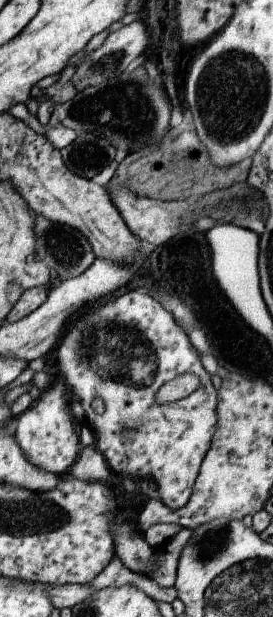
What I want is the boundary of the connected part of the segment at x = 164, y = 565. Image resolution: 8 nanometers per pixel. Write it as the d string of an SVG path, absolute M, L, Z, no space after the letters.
M183 528L174 538L166 541L159 548L153 548L157 562L155 568L146 576L164 588L175 586L182 549L192 539L193 533L193 529Z

